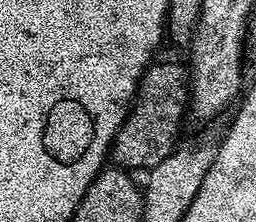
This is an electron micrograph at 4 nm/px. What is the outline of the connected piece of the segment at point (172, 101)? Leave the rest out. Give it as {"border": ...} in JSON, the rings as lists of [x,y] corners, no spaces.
{"border":[[[153,62],[140,79],[136,97],[132,100],[128,116],[118,129],[112,142],[110,159],[117,168],[144,167],[162,165],[166,157],[177,150],[176,138],[180,135],[180,126],[184,123],[184,114],[190,111],[188,98],[188,73],[183,66],[176,63]]]}

